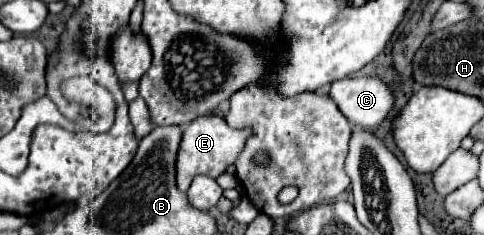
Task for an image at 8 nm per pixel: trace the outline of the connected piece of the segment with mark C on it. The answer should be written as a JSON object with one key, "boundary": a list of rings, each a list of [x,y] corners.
{"boundary":[[[346,77],[334,81],[328,97],[356,129],[376,127],[394,103],[390,89],[376,77]]]}

